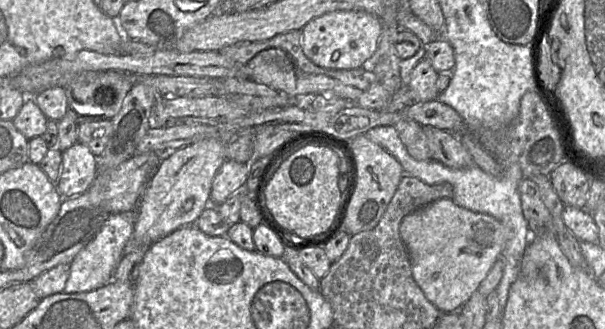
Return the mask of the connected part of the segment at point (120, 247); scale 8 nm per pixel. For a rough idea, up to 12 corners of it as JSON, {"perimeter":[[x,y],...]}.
{"perimeter":[[137,209],[110,214],[71,261],[63,292],[112,281]]}

